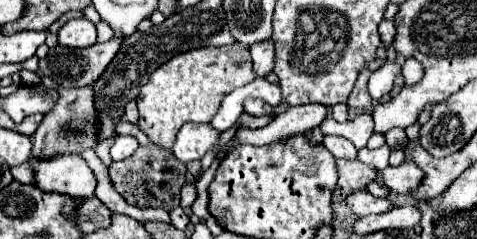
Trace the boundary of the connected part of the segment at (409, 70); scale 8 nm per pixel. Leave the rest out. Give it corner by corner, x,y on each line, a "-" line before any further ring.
414,58
406,60
406,64
402,66
402,76
404,76
404,84
406,86
412,86
412,84
420,82
420,78
422,78
422,66
420,66
420,62
416,62

